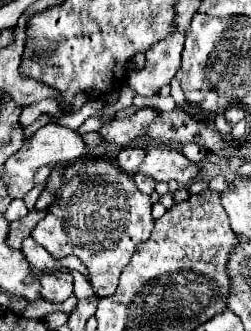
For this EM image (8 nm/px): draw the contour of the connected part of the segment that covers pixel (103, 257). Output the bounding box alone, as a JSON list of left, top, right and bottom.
[31,151,153,297]

